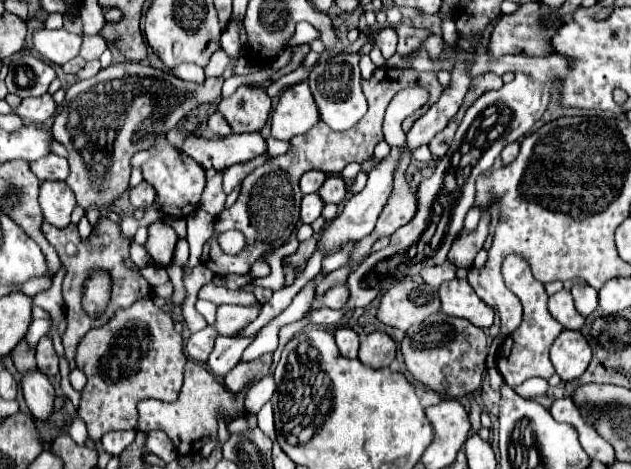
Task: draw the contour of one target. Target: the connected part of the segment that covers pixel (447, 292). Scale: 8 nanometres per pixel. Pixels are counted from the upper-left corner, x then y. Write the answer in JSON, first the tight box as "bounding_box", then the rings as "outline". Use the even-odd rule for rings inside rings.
{"bounding_box":[439,279,495,327],"outline":[[[451,279],[439,287],[439,297],[441,297],[441,309],[447,315],[453,317],[463,317],[469,319],[477,327],[491,327],[495,319],[495,311],[483,303],[473,287],[463,281],[463,279]]]}

